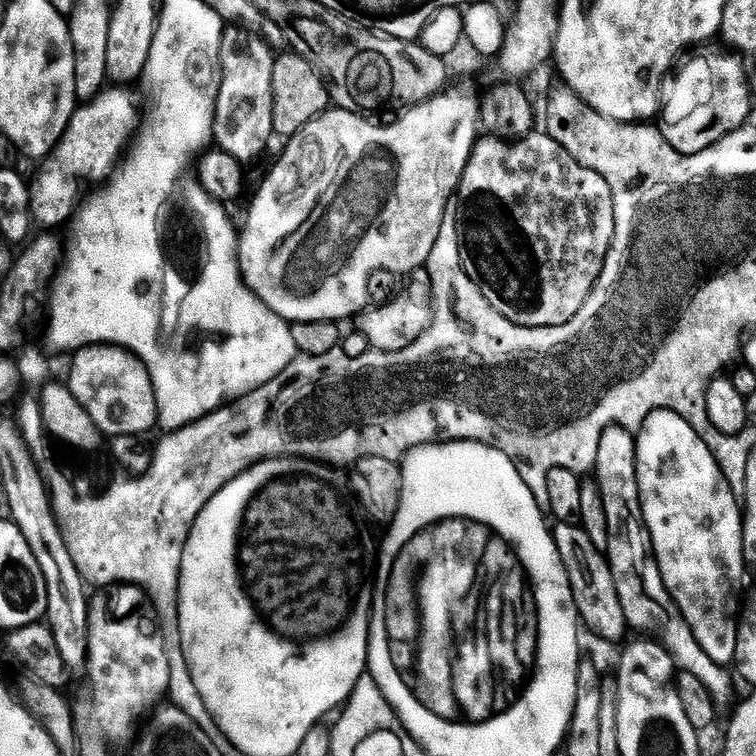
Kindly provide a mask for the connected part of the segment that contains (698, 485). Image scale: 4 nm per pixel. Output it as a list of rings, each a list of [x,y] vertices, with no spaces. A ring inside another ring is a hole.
[[[670,410],[651,412],[635,433],[636,473],[642,515],[652,539],[651,555],[666,582],[678,610],[686,618],[698,646],[716,664],[731,665],[736,658],[738,600],[736,591],[746,573],[744,563],[744,518],[738,494],[723,476],[717,453],[696,433],[694,426]]]

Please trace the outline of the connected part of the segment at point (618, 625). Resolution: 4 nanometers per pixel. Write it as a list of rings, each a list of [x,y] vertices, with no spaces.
[[[557,523],[554,528],[558,554],[566,566],[570,586],[574,594],[576,609],[583,627],[604,640],[620,640],[629,631],[628,620],[624,617],[622,602],[618,602],[618,590],[614,586],[612,568],[605,555],[596,548],[584,529],[575,524]]]

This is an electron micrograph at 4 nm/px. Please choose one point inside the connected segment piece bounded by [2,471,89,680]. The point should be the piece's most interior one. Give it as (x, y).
(29, 502)

